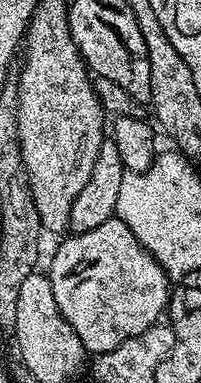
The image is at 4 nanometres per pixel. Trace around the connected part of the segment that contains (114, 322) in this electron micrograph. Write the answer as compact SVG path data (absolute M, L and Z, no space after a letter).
M109 219L95 230L70 235L57 248L47 268L55 302L63 318L78 335L86 353L100 354L115 350L121 343L136 335L142 335L153 324L162 319L171 295L171 281L154 257L131 234L131 230L121 220Z

